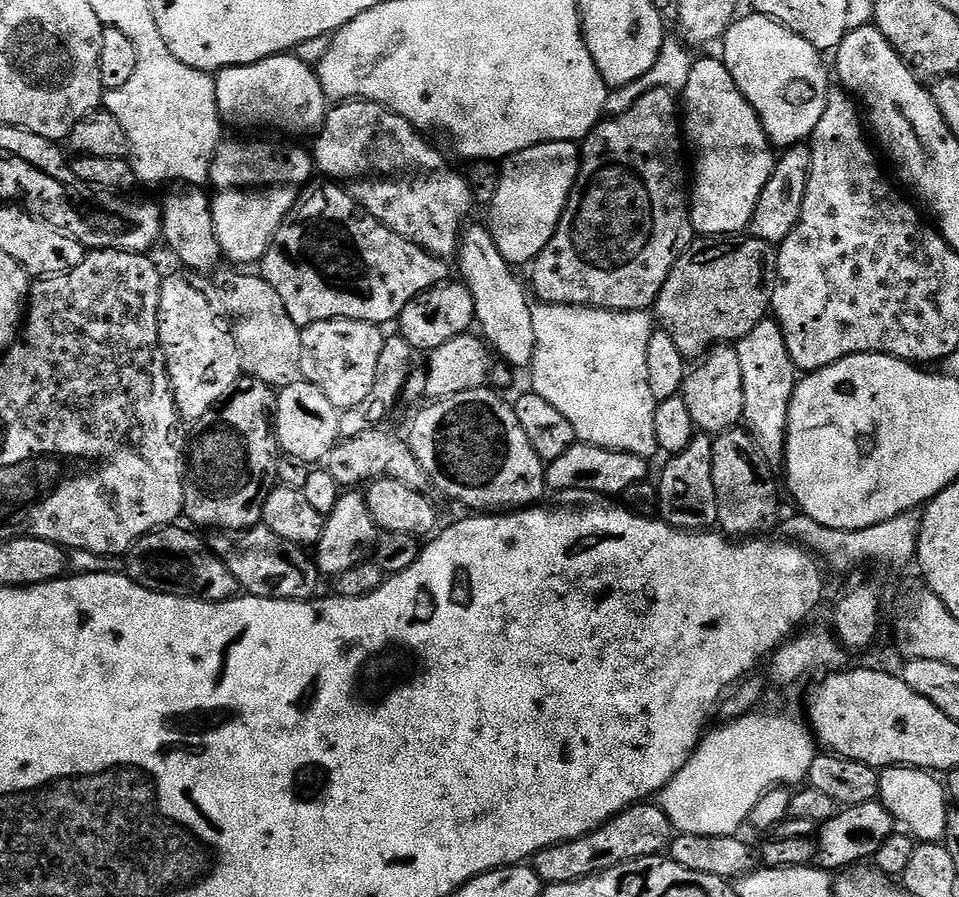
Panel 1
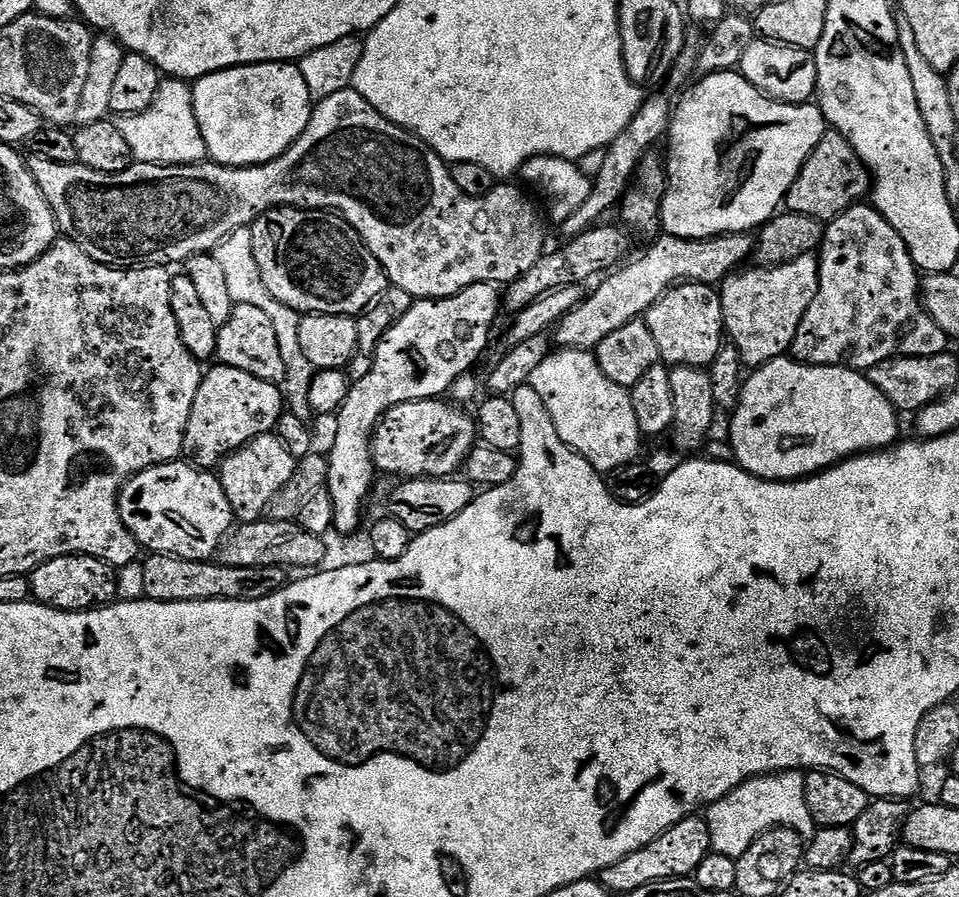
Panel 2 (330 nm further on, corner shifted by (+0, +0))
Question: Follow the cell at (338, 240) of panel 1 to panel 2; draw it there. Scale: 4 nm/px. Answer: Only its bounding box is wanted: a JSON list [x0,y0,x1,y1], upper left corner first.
[252,208,390,316]

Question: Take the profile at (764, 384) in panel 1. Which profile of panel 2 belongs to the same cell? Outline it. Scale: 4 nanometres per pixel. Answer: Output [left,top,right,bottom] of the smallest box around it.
[718,254,820,370]

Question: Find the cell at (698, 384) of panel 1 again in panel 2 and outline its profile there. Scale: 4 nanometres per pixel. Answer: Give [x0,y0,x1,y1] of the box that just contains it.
[646,284,726,369]

